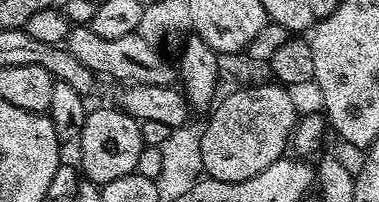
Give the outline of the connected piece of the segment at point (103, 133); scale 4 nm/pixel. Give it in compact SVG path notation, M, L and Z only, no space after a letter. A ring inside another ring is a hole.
M117 106L98 107L87 114L84 129L76 141L78 155L82 158L80 171L89 182L96 184L116 181L116 177L135 174L144 144L140 137L140 122Z

